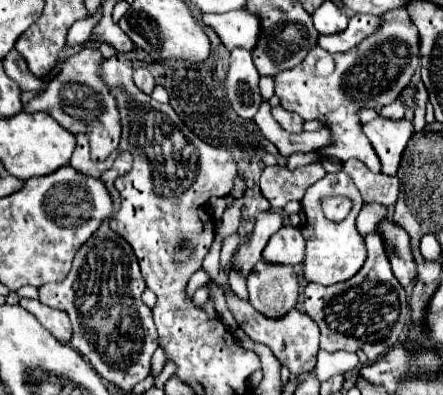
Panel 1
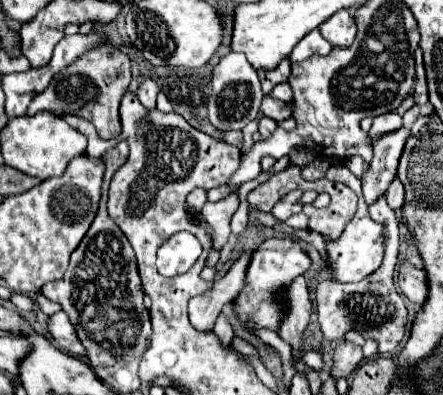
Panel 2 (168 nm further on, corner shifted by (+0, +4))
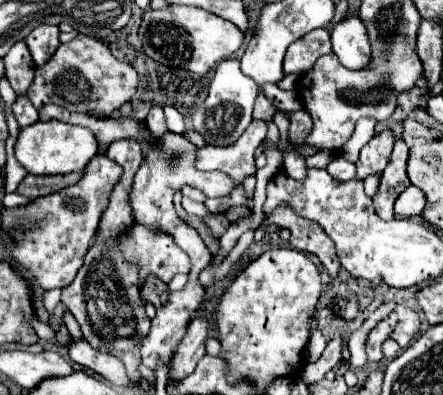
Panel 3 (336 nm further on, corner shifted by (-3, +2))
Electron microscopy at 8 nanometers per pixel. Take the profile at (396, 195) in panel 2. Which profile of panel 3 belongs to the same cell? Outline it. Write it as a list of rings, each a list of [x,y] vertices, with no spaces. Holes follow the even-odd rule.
[[[410,185],[398,197],[394,209],[396,209],[396,215],[400,215],[400,217],[416,217],[416,215],[422,215],[424,205],[426,205],[426,195],[418,187]]]

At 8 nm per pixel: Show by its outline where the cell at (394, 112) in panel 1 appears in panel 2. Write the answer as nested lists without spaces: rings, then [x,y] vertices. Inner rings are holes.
[[[387,113],[387,115],[375,117],[375,119],[373,119],[373,127],[371,127],[371,131],[369,131],[371,141],[375,141],[375,139],[377,139],[379,135],[383,135],[383,133],[389,133],[389,131],[399,129],[401,123],[403,123],[403,119],[401,119],[399,113]]]

